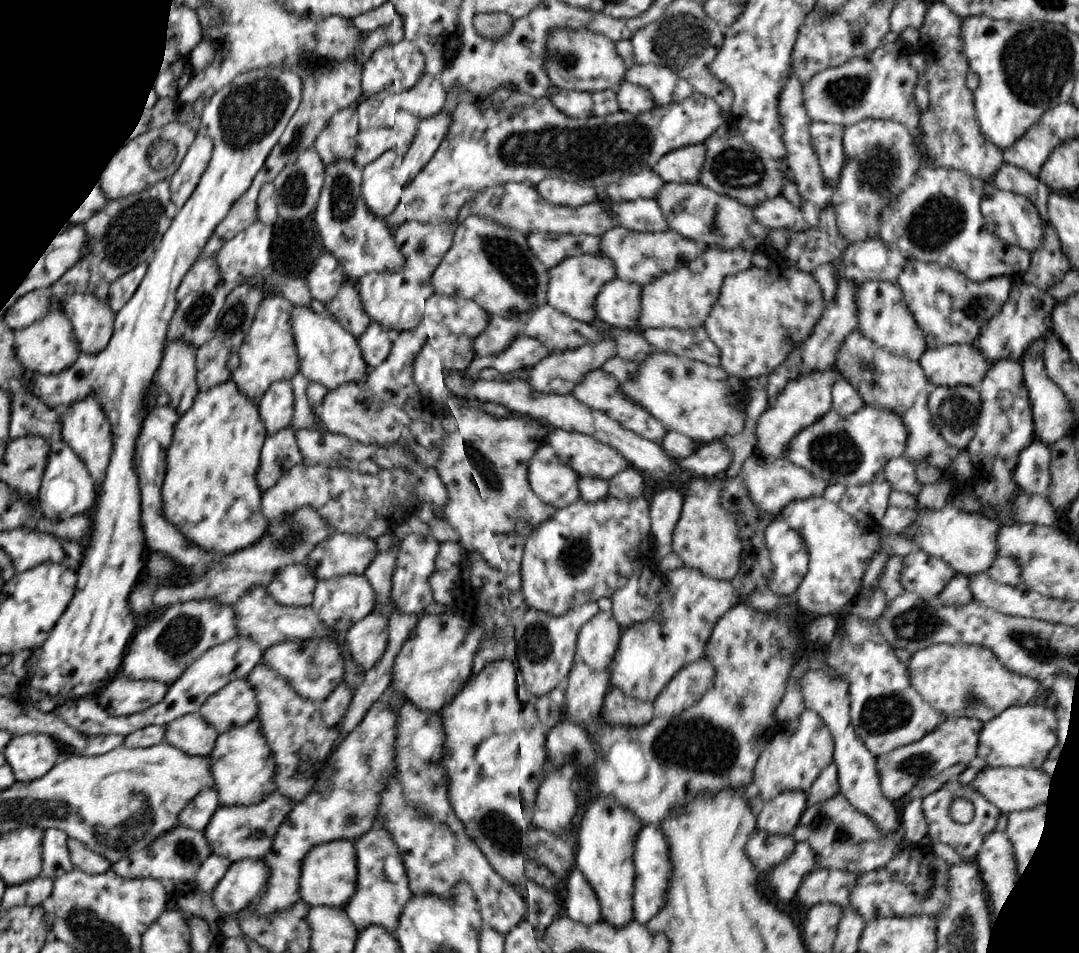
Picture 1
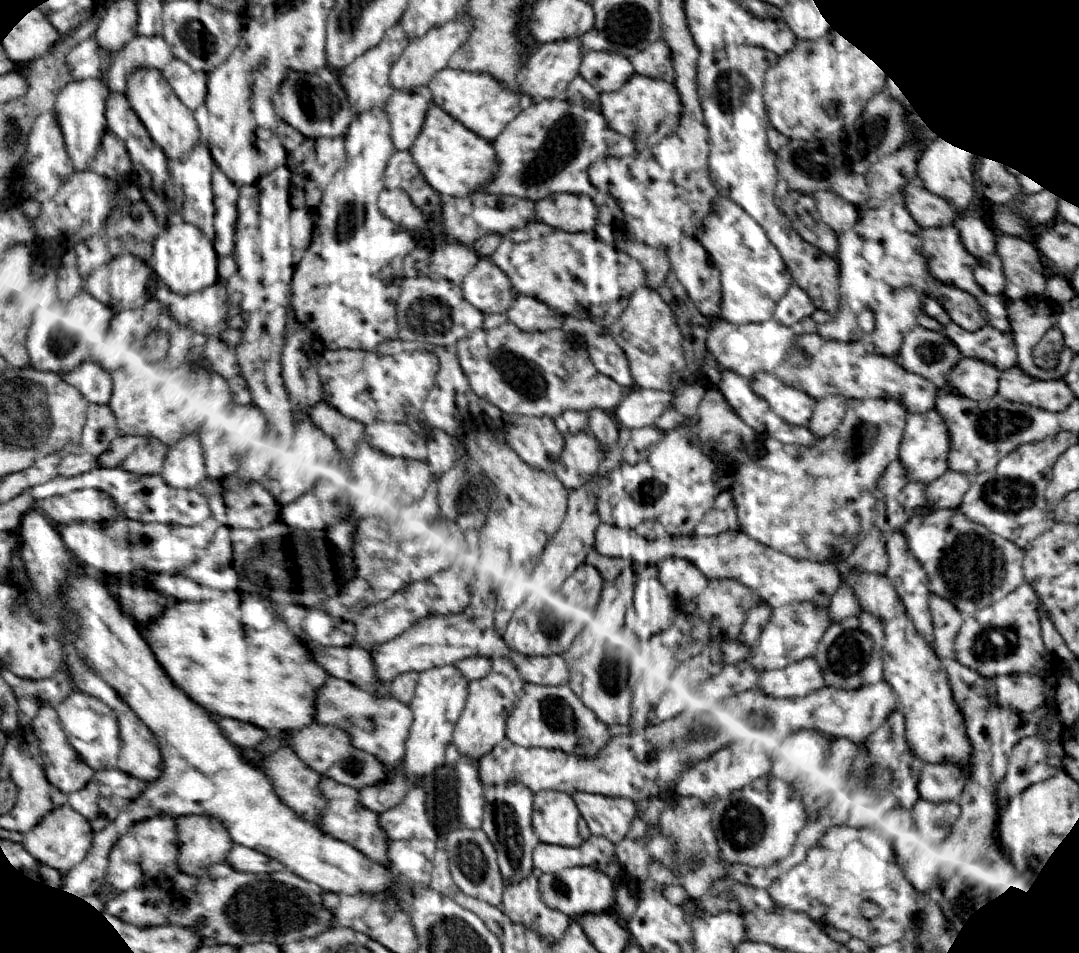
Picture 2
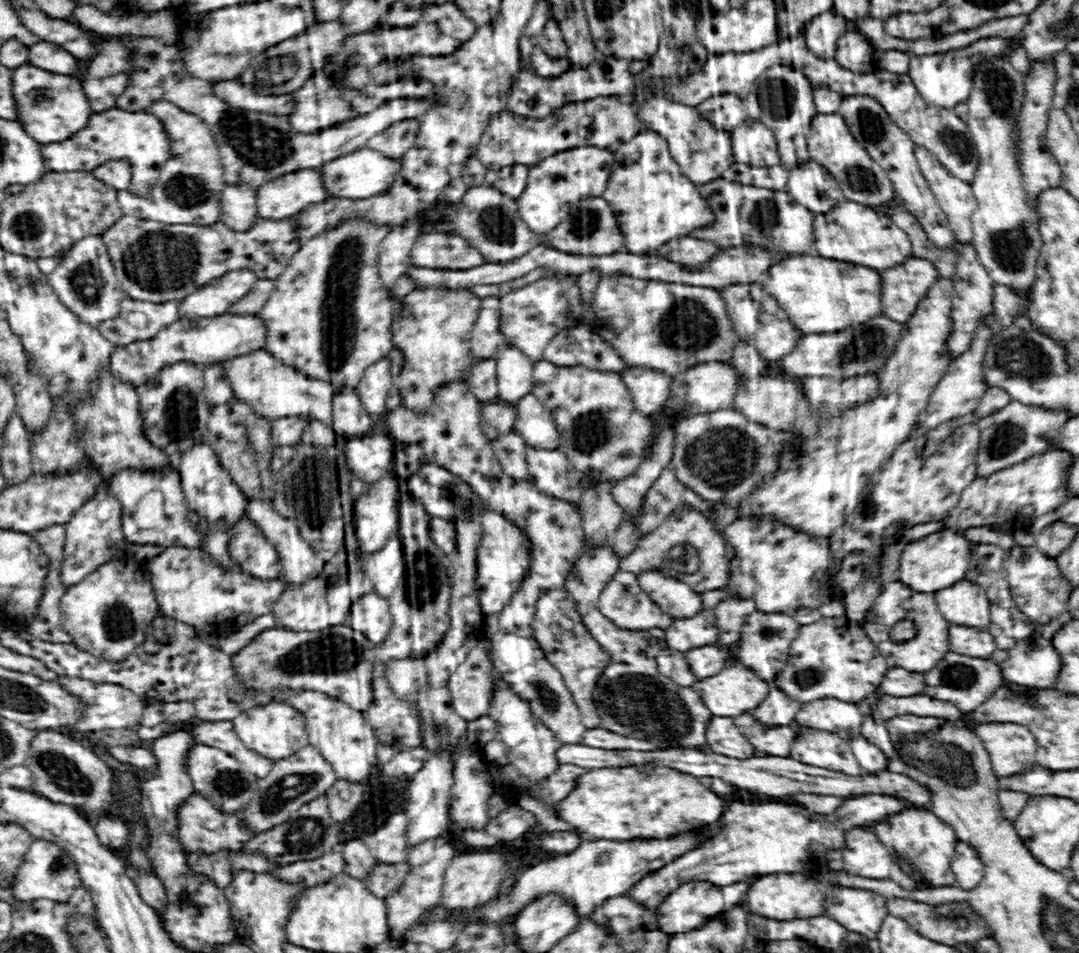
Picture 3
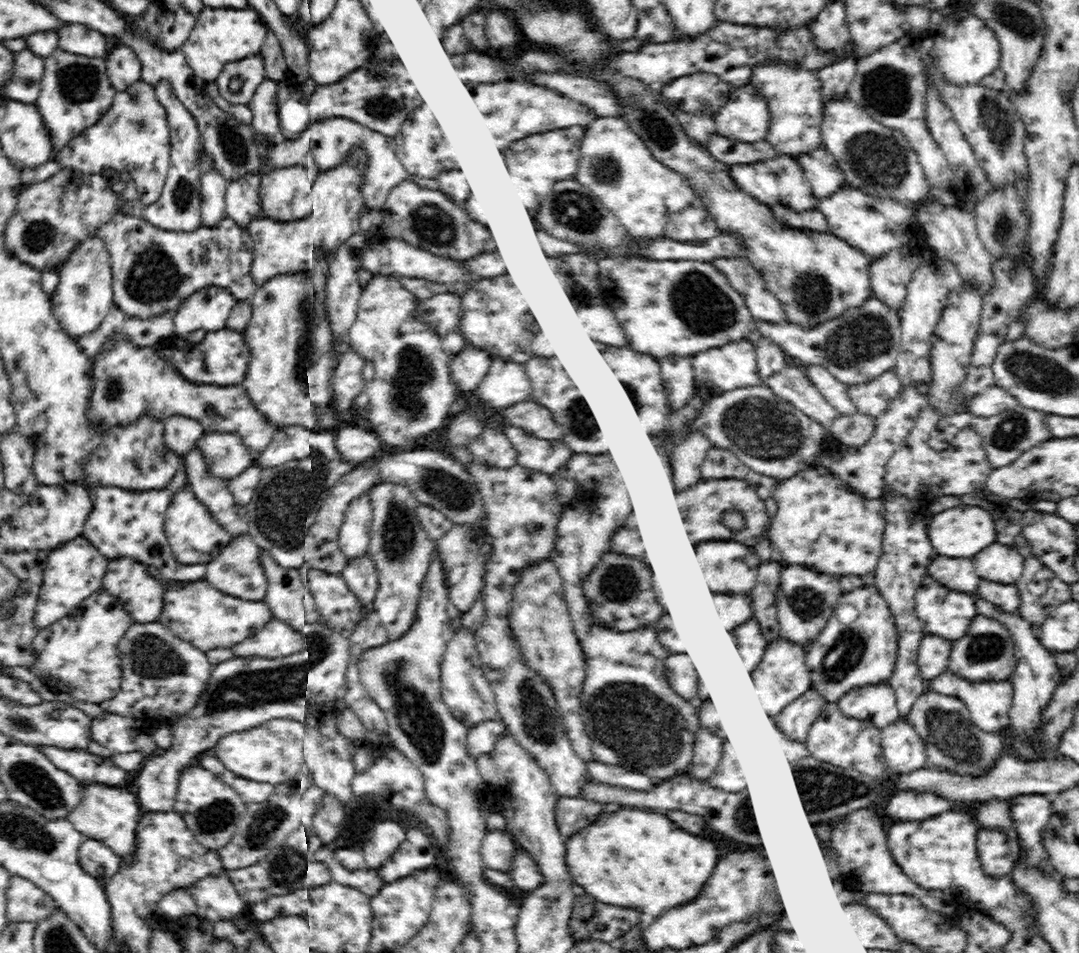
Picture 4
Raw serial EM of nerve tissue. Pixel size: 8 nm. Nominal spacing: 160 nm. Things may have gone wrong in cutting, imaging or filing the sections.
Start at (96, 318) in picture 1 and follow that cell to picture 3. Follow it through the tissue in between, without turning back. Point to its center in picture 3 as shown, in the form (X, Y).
(545, 922)

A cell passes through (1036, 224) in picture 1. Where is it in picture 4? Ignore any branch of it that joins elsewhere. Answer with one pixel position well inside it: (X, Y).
(135, 133)

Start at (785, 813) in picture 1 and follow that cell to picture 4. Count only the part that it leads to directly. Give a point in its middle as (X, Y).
(744, 118)

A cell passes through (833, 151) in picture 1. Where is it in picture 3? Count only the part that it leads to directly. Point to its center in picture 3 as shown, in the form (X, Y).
(137, 321)

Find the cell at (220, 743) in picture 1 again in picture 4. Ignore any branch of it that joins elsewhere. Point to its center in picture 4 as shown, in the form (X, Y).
(866, 650)

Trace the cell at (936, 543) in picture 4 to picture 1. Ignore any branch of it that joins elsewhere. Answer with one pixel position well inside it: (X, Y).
(328, 879)

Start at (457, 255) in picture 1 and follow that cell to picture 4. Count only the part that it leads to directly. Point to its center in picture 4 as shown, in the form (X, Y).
(275, 640)

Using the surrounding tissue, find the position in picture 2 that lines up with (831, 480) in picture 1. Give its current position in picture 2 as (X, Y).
(790, 334)

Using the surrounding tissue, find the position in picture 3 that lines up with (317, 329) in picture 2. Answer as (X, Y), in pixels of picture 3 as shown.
(789, 531)

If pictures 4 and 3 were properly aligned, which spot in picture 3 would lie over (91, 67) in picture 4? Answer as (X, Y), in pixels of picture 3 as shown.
(54, 89)

